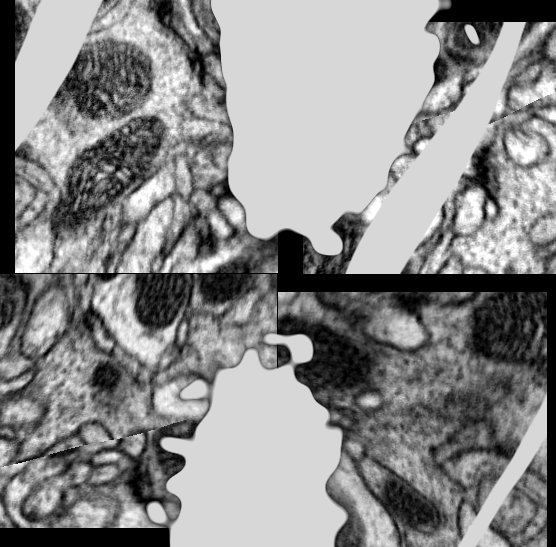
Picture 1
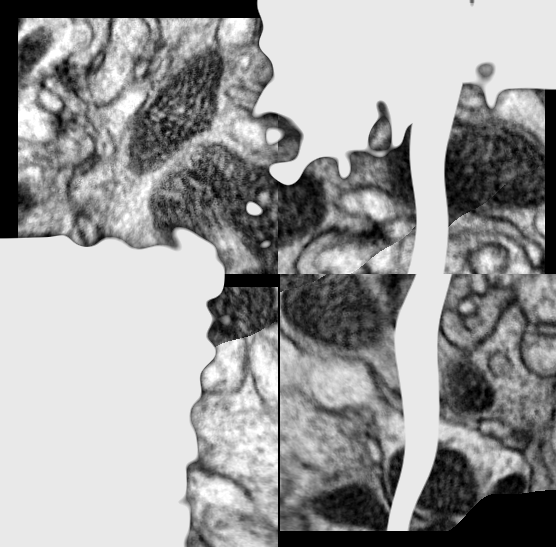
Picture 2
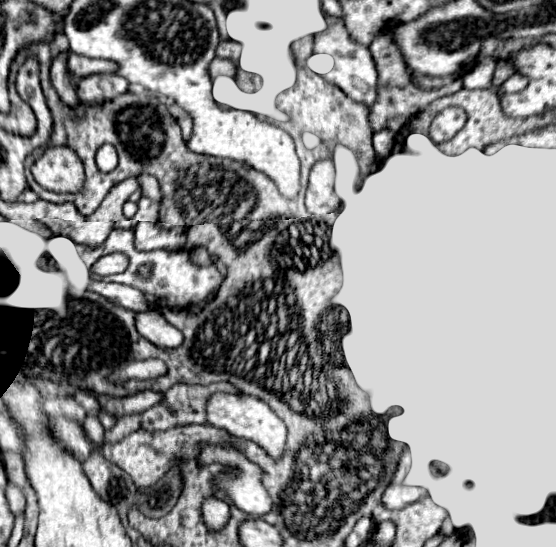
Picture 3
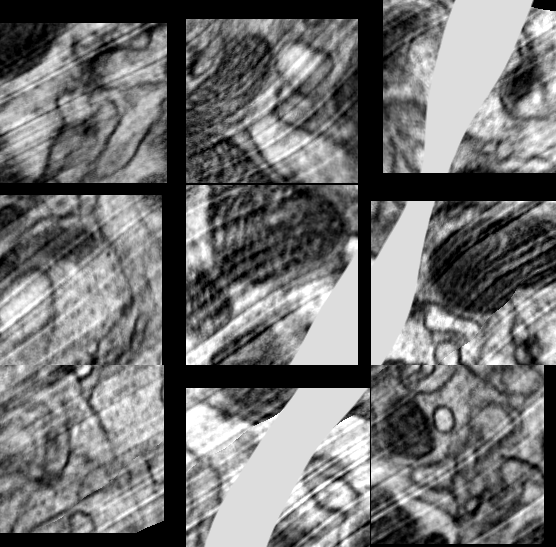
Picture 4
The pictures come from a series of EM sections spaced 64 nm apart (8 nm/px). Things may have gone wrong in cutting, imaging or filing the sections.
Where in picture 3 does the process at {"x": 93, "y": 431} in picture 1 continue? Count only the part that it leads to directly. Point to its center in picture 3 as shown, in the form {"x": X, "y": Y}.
{"x": 150, "y": 187}

